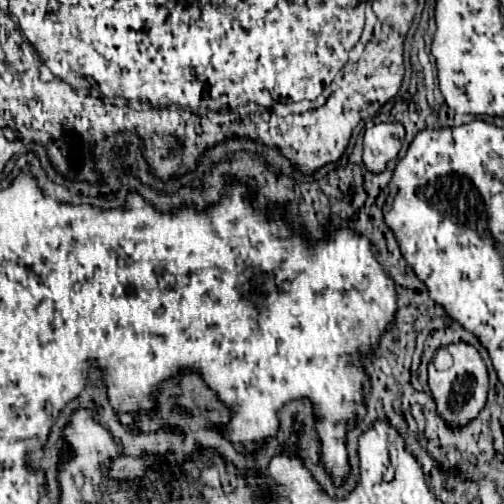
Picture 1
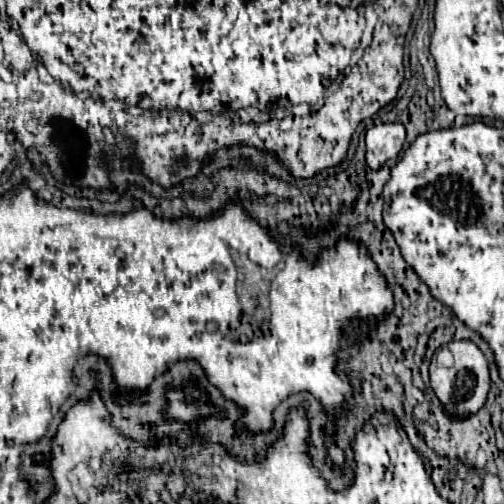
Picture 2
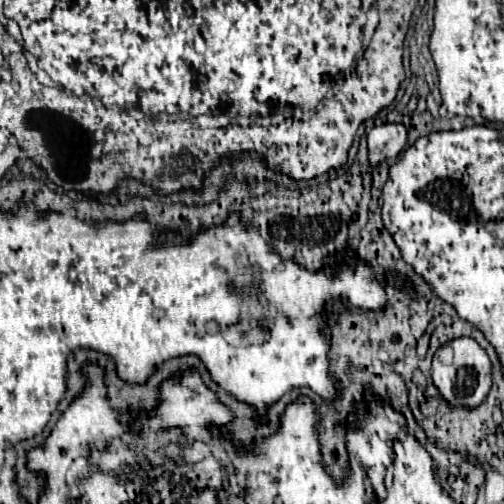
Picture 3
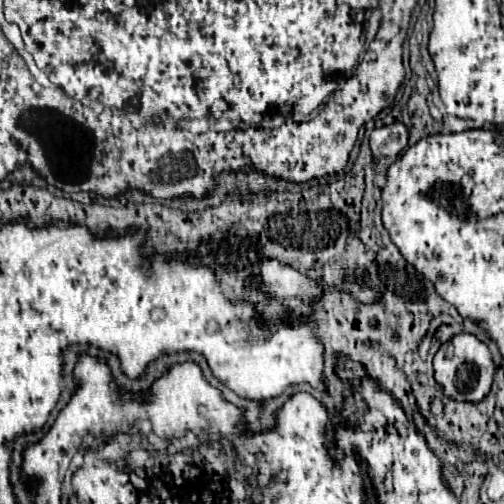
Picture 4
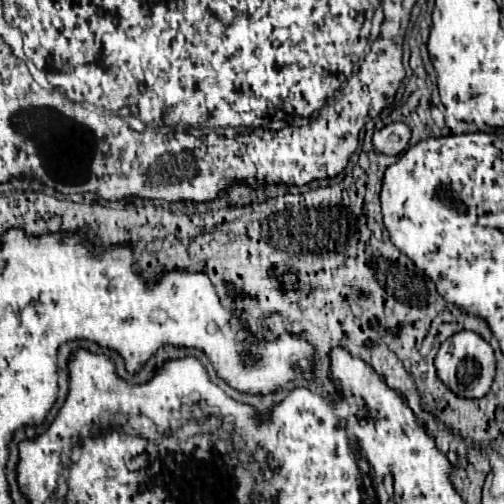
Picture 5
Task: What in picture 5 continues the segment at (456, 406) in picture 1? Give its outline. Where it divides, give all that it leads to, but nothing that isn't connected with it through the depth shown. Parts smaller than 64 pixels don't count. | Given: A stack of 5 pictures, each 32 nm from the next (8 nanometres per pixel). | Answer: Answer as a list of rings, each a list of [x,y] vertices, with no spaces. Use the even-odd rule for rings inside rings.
[[[460,330],[452,334],[448,340],[444,340],[436,354],[434,364],[440,380],[450,390],[454,390],[458,396],[464,398],[482,398],[490,390],[490,384],[496,374],[496,358],[492,346],[472,330]]]

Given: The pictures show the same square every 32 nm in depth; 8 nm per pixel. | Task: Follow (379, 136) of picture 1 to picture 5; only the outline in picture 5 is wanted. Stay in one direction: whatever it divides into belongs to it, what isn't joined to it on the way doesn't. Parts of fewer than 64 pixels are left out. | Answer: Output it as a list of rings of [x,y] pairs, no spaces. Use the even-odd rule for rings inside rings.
[[[392,122],[392,124],[384,126],[382,130],[374,132],[372,142],[374,142],[376,152],[396,156],[406,150],[410,136],[412,136],[412,132],[404,122]]]

